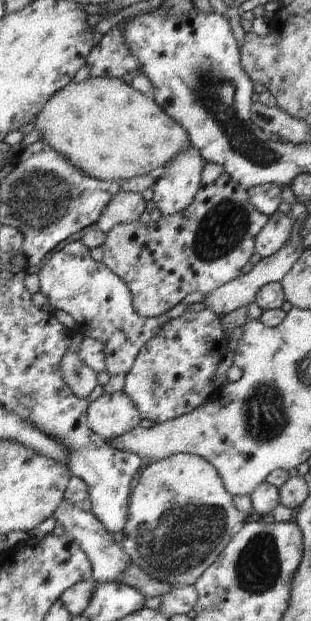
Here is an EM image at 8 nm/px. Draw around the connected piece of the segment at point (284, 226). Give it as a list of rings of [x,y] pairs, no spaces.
[[[277,211],[268,216],[265,227],[256,235],[255,251],[262,258],[275,255],[289,240],[294,230],[291,215]]]

